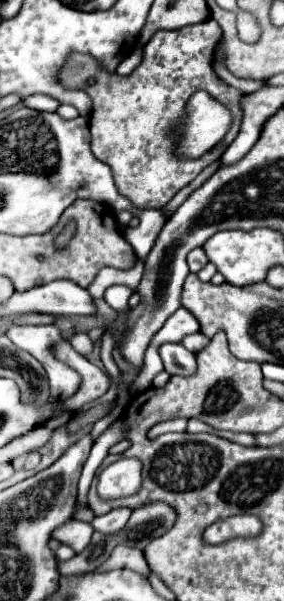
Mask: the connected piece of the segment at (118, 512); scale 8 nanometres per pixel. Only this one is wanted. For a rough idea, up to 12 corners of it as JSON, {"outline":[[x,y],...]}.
{"outline":[[114,509],[92,521],[100,533],[118,533],[132,509]]}

